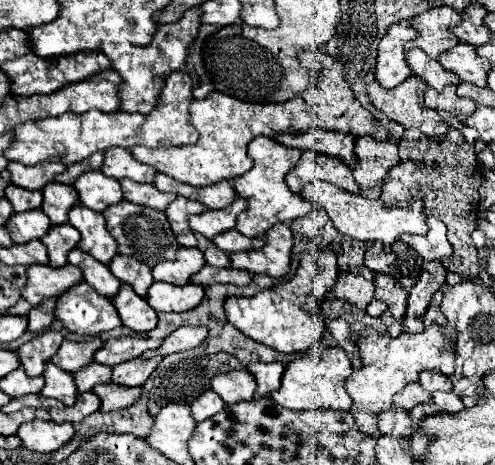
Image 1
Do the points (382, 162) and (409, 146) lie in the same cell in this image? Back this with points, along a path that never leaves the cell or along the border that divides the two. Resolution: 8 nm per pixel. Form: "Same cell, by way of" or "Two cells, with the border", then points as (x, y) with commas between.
Two cells, with the border (380, 199), (388, 171), (393, 166), (400, 164), (398, 143)

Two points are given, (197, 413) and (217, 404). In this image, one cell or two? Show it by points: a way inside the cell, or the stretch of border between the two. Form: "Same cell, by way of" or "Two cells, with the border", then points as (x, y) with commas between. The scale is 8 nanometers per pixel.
Same cell, by way of (207, 411)

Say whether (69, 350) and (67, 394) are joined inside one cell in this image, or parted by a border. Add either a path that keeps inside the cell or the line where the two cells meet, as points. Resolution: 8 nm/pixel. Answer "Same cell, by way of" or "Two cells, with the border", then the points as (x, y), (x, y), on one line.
Two cells, with the border (50, 361), (54, 363), (54, 365), (60, 367), (60, 369), (64, 369), (64, 371), (74, 374)

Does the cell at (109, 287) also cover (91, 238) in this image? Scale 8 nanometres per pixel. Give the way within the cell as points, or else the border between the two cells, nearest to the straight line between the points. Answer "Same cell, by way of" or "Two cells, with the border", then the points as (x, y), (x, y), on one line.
Two cells, with the border (77, 248), (80, 249), (80, 251), (83, 251), (85, 254), (91, 255), (94, 259), (96, 259), (96, 261), (99, 261), (100, 263), (109, 266)

